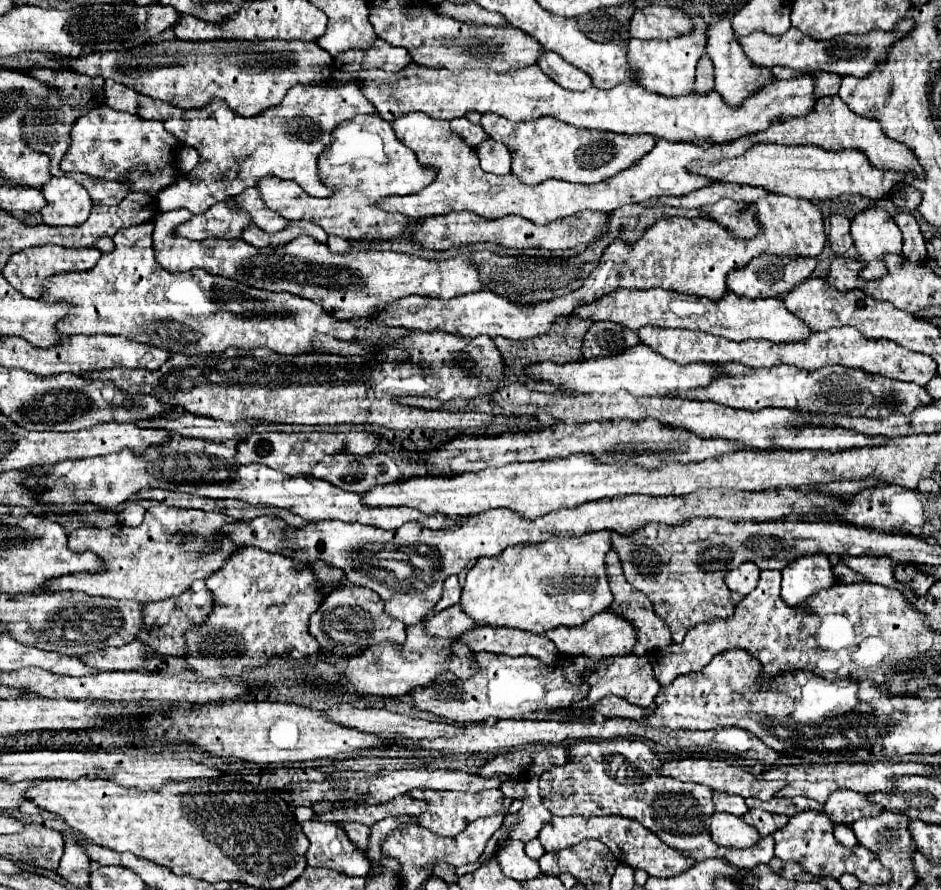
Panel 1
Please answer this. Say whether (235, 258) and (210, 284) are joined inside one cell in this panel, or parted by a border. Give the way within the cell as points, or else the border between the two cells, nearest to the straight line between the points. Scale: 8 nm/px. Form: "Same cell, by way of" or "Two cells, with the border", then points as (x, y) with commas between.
Two cells, with the border (160, 264), (166, 271), (188, 272), (192, 269), (200, 268), (212, 275), (235, 279), (256, 289), (279, 292)

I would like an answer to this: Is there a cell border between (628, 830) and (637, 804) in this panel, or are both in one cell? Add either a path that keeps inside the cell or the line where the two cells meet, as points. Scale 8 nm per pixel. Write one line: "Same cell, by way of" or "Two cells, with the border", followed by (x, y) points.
Two cells, with the border (592, 816), (619, 815), (629, 817), (631, 820), (636, 820), (646, 829), (649, 829), (652, 833), (656, 833), (666, 844)

